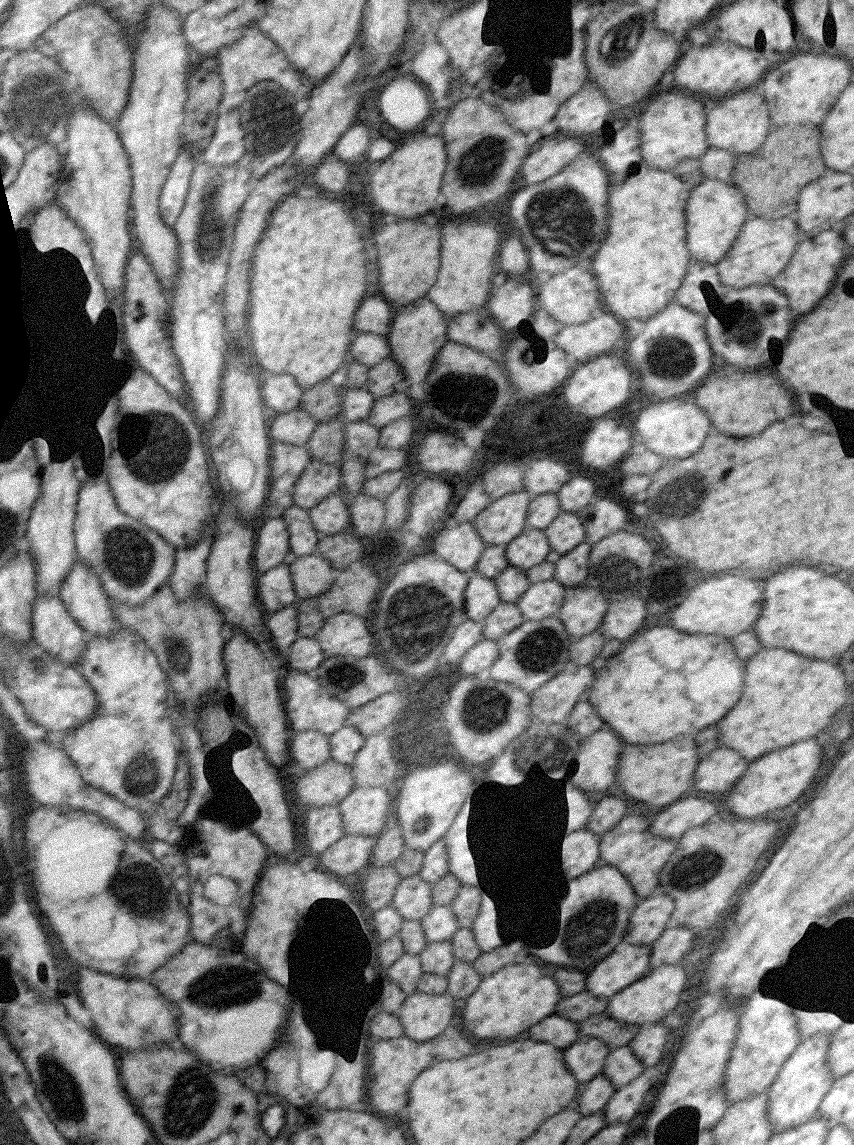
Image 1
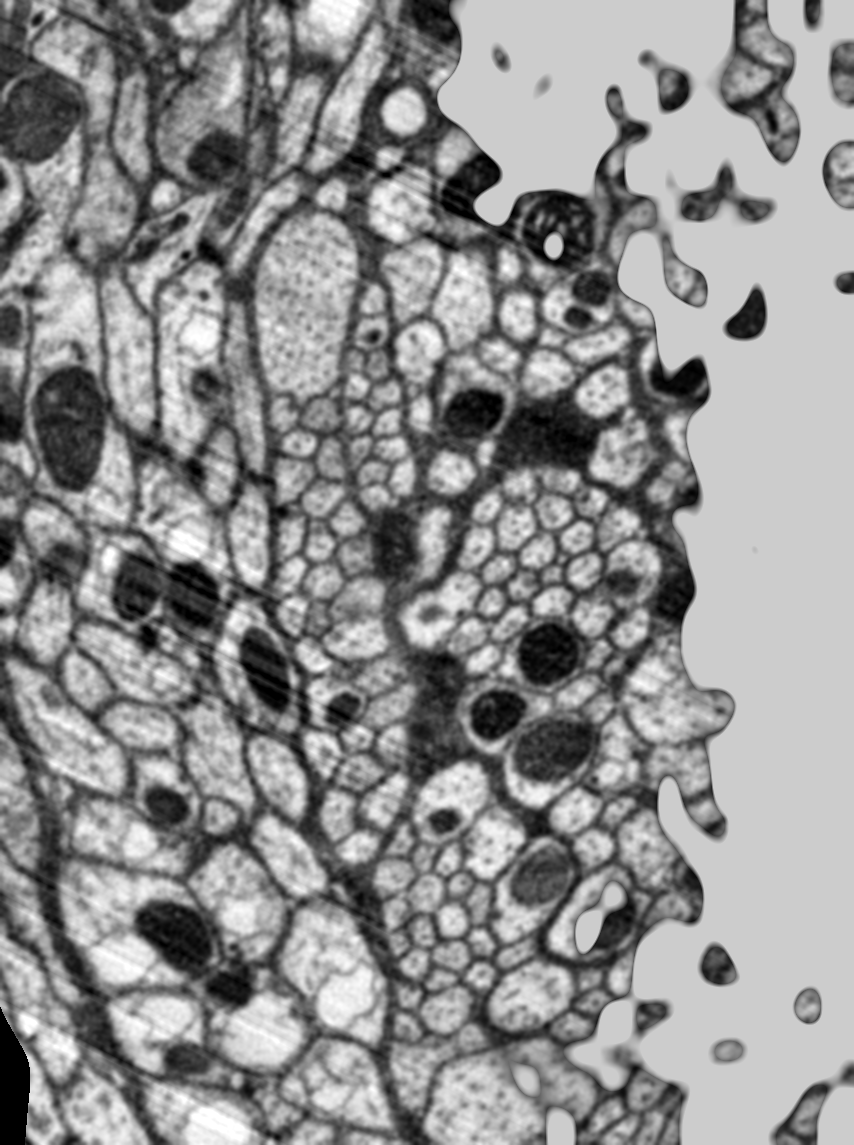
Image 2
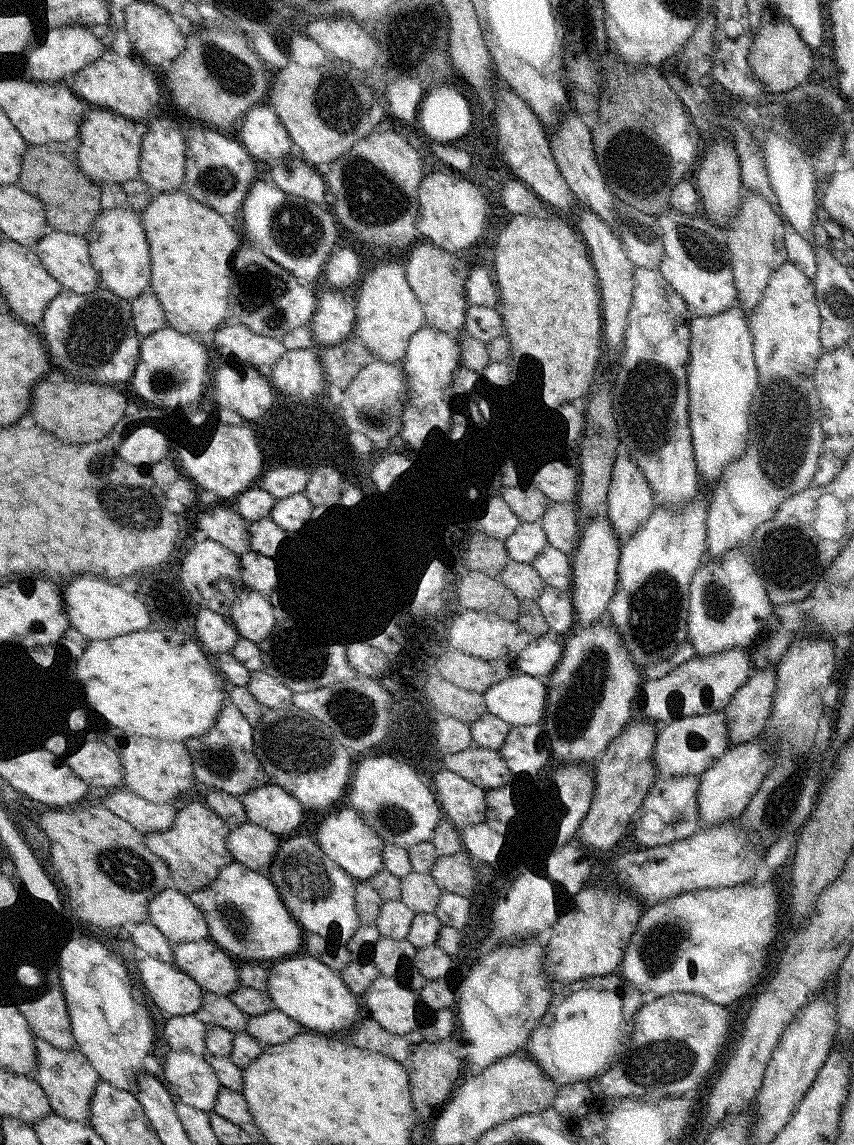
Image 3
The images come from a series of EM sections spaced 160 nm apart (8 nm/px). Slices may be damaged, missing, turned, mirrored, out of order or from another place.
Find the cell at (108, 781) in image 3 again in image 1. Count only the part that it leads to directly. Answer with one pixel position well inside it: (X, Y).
(717, 773)

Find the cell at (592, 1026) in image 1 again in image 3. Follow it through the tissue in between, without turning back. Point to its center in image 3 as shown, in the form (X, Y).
(218, 1011)

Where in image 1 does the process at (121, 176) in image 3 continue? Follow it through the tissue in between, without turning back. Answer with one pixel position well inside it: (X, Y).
(740, 123)

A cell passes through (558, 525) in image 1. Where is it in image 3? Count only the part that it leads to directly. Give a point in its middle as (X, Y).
(267, 539)

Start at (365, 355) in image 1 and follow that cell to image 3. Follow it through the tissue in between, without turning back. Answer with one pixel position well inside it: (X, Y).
(483, 324)

